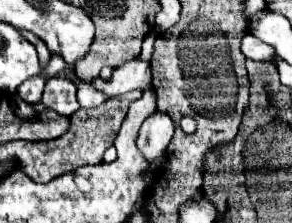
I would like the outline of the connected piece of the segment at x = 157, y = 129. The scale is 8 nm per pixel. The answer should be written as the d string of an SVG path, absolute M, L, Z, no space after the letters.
M154 112L140 126L140 132L136 138L136 148L144 154L144 158L148 162L152 162L154 158L160 158L166 152L172 132L174 132L172 120L162 112Z

